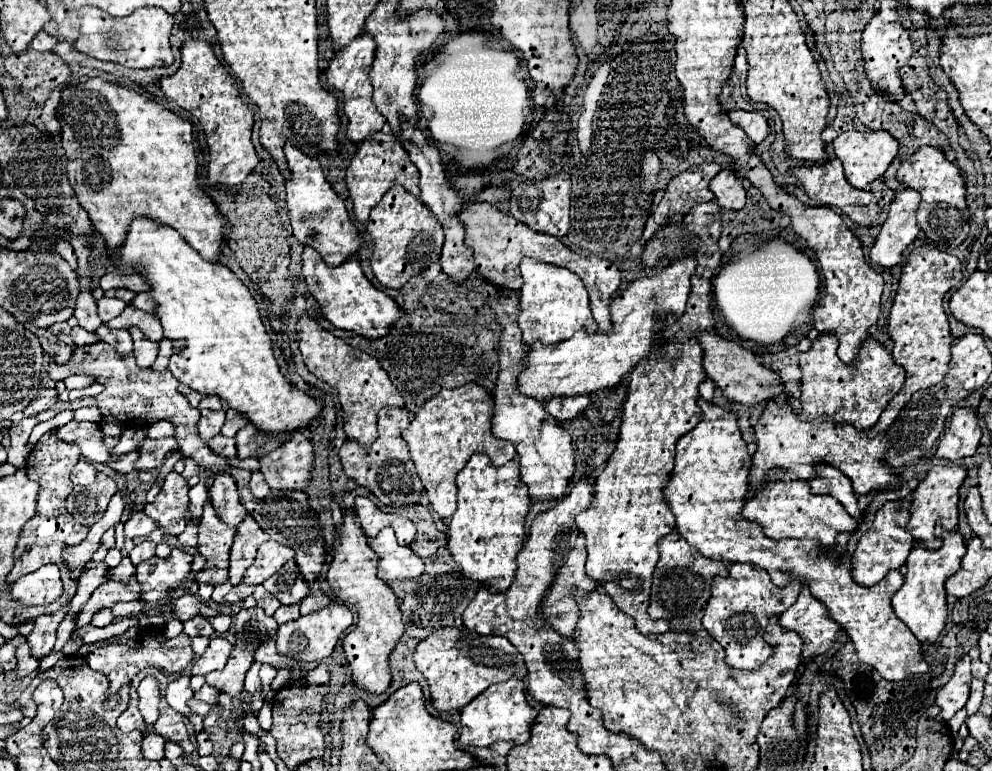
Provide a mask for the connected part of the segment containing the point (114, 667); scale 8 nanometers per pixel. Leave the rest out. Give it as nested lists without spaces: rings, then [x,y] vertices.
[[[144,627],[144,633],[140,635],[140,639],[136,641],[136,645],[126,645],[126,643],[104,643],[94,647],[88,655],[86,661],[92,669],[102,671],[109,680],[108,690],[108,709],[112,709],[116,705],[118,699],[118,689],[112,687],[122,687],[124,683],[130,683],[134,679],[134,675],[138,675],[144,667],[158,667],[162,669],[166,675],[180,675],[184,673],[184,669],[190,667],[192,659],[194,659],[194,651],[190,647],[190,637],[186,633],[180,633],[174,639],[166,639],[162,633],[162,627]]]

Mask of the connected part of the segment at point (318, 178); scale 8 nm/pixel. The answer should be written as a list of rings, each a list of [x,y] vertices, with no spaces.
[[[284,145],[284,153],[290,169],[290,177],[286,179],[286,209],[294,237],[302,245],[314,247],[322,255],[326,265],[336,267],[352,253],[356,253],[364,241],[360,239],[358,229],[352,225],[344,201],[334,193],[334,189],[326,181],[320,161],[316,157],[308,157],[296,145]]]

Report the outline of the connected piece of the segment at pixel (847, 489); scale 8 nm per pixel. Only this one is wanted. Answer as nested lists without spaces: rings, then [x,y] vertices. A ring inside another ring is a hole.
[[[822,465],[816,471],[824,471],[822,477],[814,477],[808,481],[811,491],[816,495],[832,495],[834,499],[838,499],[844,509],[854,517],[860,519],[862,513],[858,509],[858,501],[854,497],[854,489],[852,483],[848,481],[848,477],[844,477],[844,473],[840,473],[838,469],[832,469],[828,465]]]

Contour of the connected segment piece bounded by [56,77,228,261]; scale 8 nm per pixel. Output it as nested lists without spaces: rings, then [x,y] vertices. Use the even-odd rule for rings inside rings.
[[[100,77],[64,87],[56,117],[62,125],[60,135],[66,153],[68,181],[80,205],[88,211],[92,225],[104,237],[108,249],[116,251],[124,241],[130,221],[138,215],[146,215],[174,227],[182,239],[204,259],[218,261],[220,243],[226,237],[228,227],[226,219],[216,211],[212,199],[206,197],[196,183],[198,161],[192,145],[192,125],[188,121],[154,103],[152,99],[146,99],[134,89],[120,87],[118,83]]]

